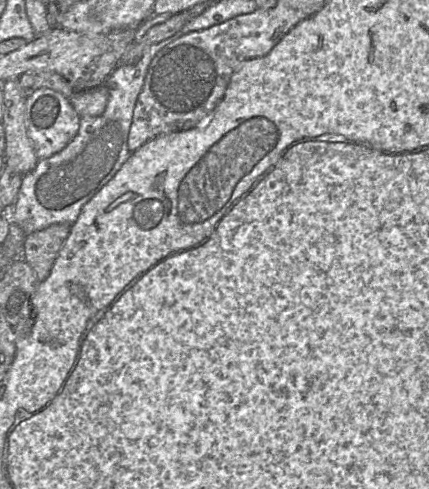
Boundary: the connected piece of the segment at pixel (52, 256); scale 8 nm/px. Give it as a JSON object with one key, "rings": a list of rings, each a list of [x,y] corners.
{"rings":[[[65,223],[52,224],[26,237],[23,259],[33,268],[39,281],[49,276],[71,226]]]}

